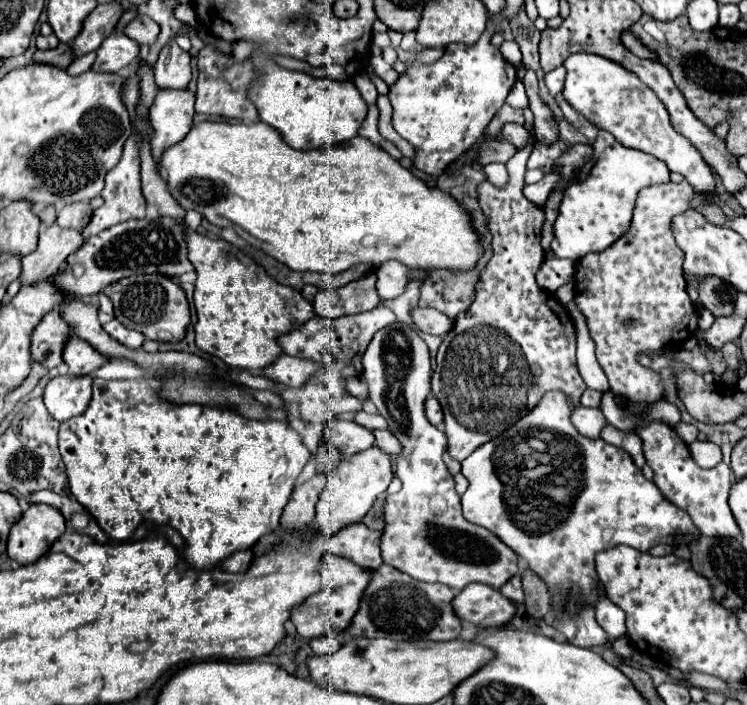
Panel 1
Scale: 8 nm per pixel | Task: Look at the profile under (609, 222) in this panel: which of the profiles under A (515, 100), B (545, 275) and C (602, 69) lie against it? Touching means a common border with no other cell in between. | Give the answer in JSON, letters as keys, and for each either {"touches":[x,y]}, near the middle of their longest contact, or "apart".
{"A":"apart","B":{"touches":[565,258]},"C":{"touches":[636,148]}}

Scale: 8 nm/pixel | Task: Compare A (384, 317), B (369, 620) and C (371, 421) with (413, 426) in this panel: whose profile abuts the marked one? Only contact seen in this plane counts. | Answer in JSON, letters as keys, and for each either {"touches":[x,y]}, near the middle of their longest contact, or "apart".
{"A":{"touches":[368,344]},"B":{"touches":[419,580]},"C":{"touches":[384,419]}}

